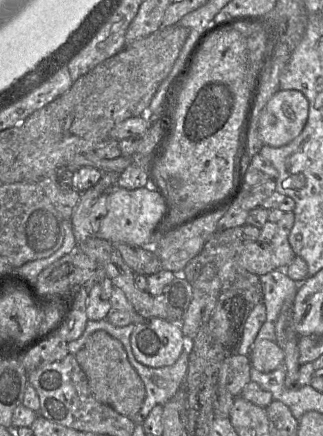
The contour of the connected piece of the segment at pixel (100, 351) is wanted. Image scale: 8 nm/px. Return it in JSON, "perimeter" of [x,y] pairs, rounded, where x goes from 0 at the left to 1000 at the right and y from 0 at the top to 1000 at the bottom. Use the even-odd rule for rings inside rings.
{"perimeter":[[[300,757],[269,775],[229,821],[260,851],[297,917],[412,963],[443,931],[452,894],[375,784],[322,757]]]}

